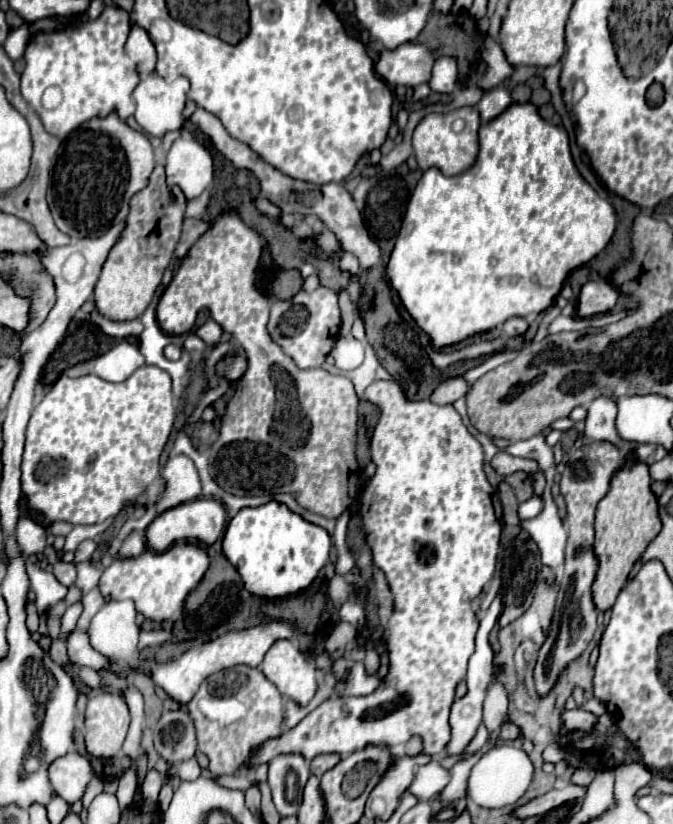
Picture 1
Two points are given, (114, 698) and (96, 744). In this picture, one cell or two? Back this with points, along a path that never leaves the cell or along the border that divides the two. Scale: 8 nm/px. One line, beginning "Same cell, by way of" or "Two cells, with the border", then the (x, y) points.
Same cell, by way of (110, 721)

